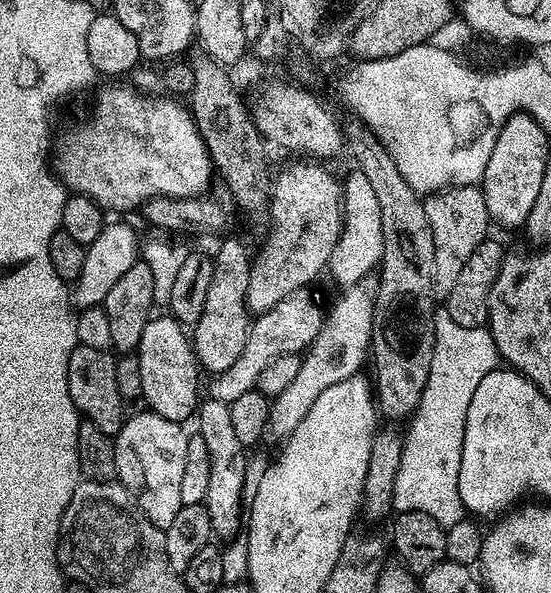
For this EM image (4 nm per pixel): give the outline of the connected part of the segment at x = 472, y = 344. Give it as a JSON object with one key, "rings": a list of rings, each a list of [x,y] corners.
{"rings":[[[435,309],[432,368],[420,404],[409,419],[410,427],[404,430],[400,472],[396,472],[394,485],[395,511],[428,512],[428,516],[444,528],[464,518],[458,481],[468,404],[472,404],[480,380],[499,366],[500,355],[486,326],[464,328],[464,324],[456,324],[445,309]]]}

